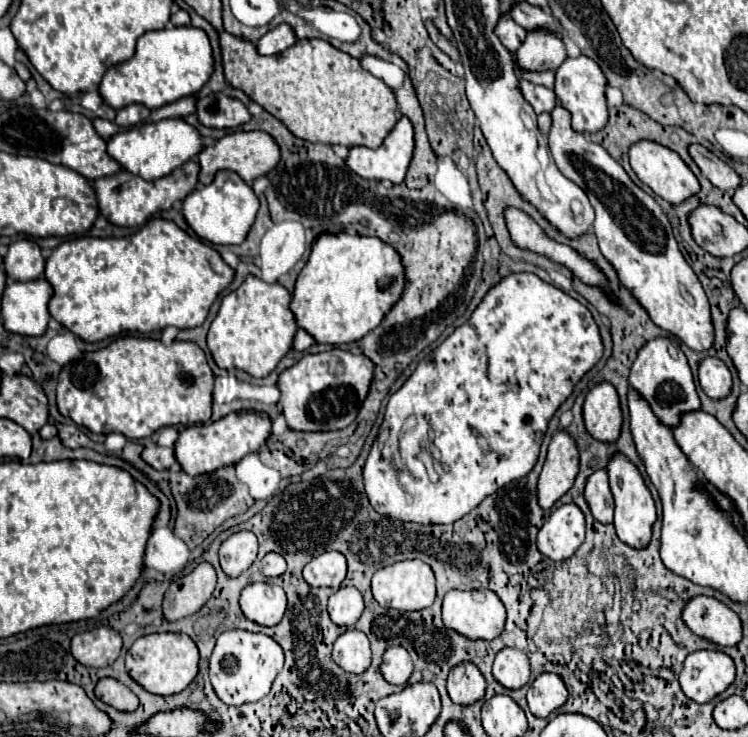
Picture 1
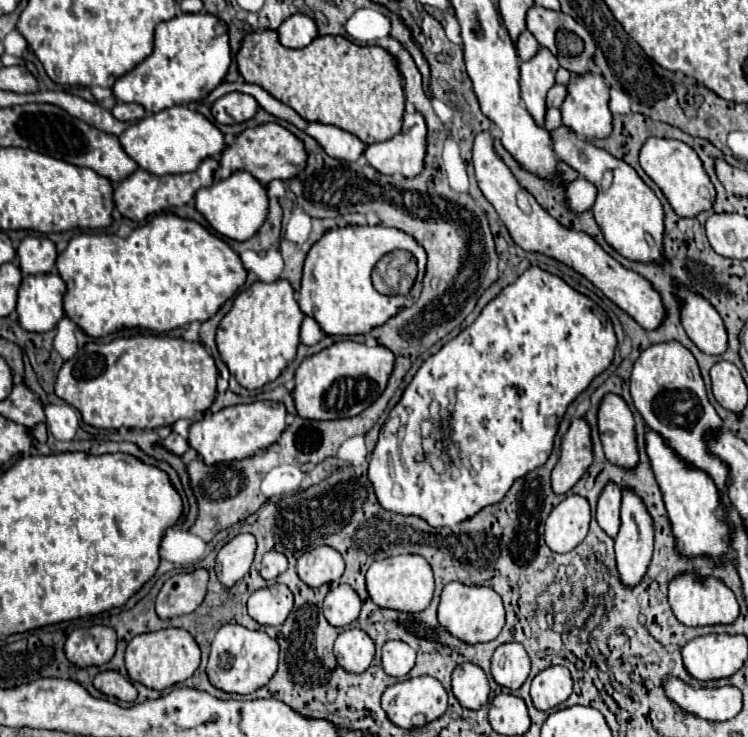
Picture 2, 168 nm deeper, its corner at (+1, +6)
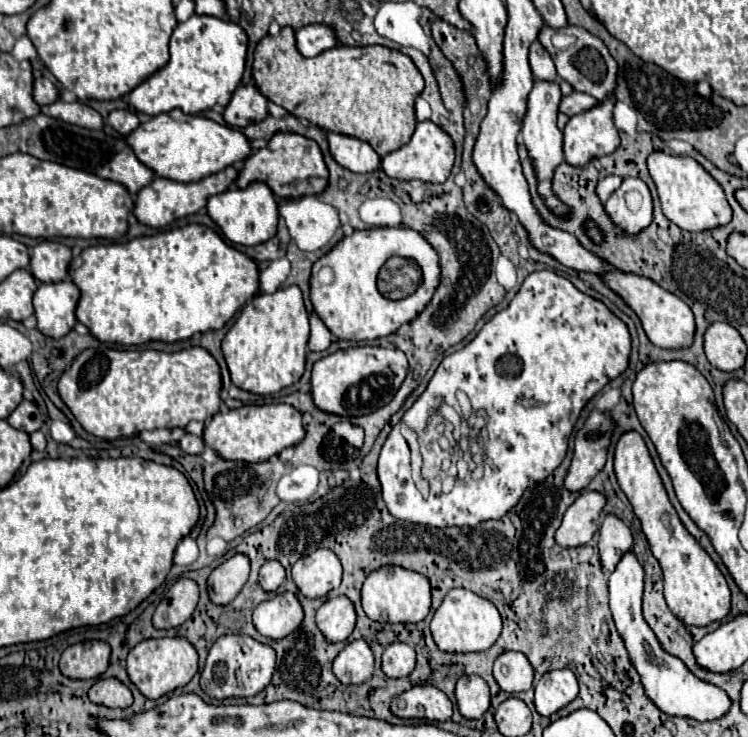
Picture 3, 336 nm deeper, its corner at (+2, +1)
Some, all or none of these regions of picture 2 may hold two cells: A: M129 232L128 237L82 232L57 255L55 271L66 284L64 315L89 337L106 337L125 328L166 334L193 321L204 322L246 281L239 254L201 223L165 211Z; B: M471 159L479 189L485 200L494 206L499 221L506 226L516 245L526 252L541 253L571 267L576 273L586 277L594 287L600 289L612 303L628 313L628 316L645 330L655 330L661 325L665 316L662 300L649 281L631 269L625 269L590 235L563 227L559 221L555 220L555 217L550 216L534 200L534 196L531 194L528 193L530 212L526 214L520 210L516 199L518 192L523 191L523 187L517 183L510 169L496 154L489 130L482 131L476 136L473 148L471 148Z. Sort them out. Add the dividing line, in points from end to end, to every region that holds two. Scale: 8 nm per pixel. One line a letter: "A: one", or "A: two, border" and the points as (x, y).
A: one
B: one

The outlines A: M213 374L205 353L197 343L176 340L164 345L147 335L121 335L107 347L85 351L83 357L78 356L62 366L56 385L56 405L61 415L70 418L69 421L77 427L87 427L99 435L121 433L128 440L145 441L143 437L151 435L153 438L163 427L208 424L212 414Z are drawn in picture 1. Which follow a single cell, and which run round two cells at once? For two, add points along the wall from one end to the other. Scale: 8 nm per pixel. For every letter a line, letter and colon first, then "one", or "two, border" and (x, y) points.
A: one

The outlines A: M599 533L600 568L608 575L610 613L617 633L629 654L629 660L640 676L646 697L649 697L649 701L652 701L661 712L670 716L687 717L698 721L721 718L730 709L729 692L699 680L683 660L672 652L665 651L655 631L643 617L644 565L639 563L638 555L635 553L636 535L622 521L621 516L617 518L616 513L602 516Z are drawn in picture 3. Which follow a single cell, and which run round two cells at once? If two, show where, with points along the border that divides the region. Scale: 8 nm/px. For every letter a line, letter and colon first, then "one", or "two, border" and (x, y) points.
A: two, border (634, 551), (629, 551), (616, 564), (609, 575)

